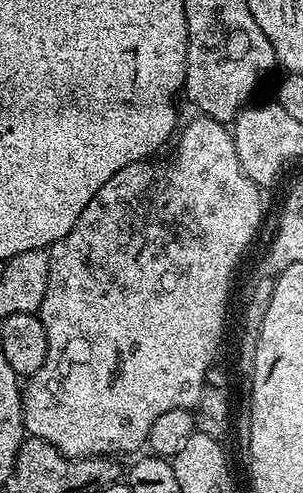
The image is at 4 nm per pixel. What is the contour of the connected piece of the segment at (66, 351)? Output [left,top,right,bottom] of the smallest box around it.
[22,114,263,457]

